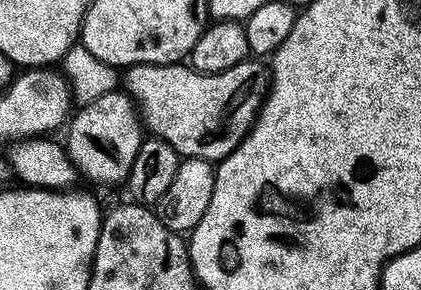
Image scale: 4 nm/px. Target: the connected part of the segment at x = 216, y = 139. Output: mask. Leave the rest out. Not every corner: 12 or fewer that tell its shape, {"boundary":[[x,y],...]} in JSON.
{"boundary":[[255,58],[219,74],[132,64],[123,88],[181,158],[219,162],[268,95]]}

